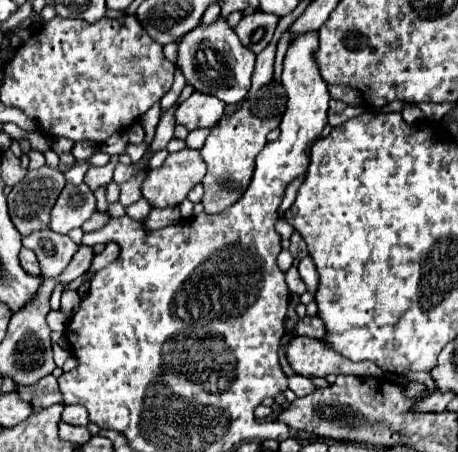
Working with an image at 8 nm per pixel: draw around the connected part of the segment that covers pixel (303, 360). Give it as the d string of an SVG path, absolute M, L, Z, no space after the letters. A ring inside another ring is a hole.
M297 337L287 347L287 361L295 375L301 377L327 377L327 375L363 375L363 377L375 377L381 379L383 371L375 367L371 361L353 363L333 351L331 347L325 347L319 339L309 337Z

